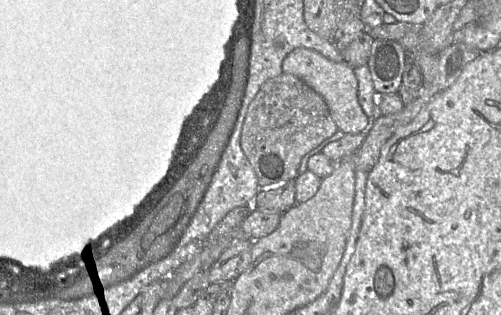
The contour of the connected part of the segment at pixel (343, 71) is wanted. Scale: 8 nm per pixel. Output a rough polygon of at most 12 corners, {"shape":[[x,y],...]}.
{"shape":[[296,48],[282,62],[322,96],[338,130],[365,133],[358,80],[345,61]]}

